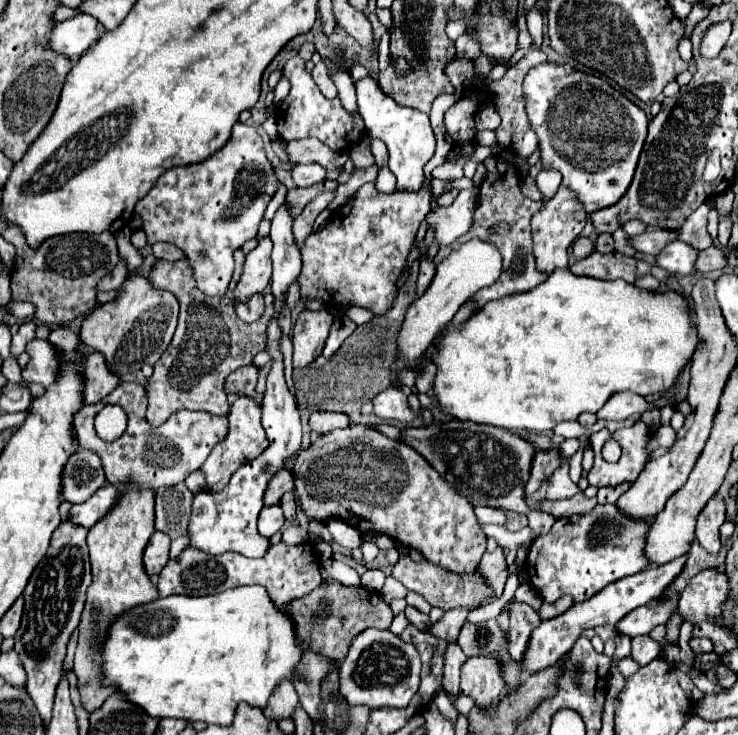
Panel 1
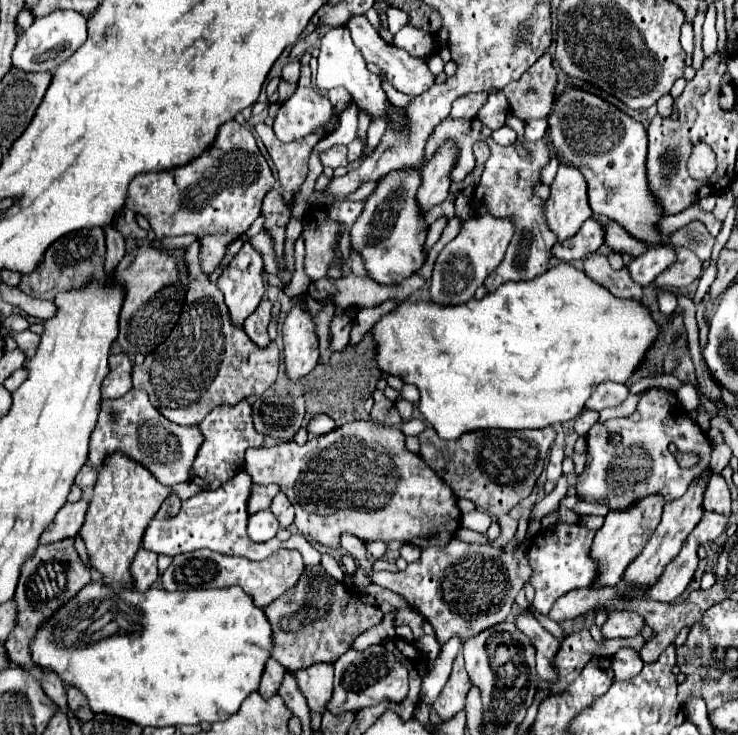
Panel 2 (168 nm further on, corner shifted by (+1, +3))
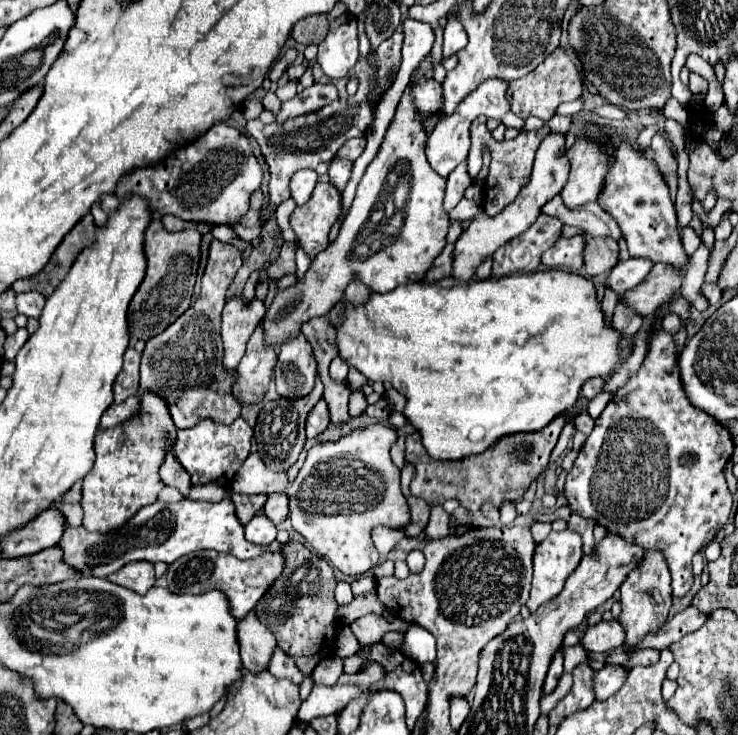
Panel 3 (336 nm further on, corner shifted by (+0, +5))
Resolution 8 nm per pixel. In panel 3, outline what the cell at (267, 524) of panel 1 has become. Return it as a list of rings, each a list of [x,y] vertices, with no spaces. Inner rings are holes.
[[[265,514],[255,516],[247,526],[245,526],[245,538],[253,544],[271,544],[277,536],[275,524],[271,524]]]

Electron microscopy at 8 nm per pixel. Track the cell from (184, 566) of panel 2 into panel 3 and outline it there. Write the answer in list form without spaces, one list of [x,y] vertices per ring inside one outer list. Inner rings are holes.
[[[199,550],[195,554],[181,556],[167,570],[169,590],[175,594],[201,594],[207,590],[223,590],[231,602],[231,610],[235,618],[245,618],[249,610],[263,598],[263,594],[271,588],[271,584],[281,576],[287,558],[283,554],[263,554],[263,558],[239,560],[231,554],[221,554],[213,550]]]

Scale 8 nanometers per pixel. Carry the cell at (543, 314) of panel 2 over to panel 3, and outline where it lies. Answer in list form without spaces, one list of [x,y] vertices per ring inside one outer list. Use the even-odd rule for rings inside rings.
[[[545,270],[545,272],[535,272],[535,274],[519,274],[519,276],[507,276],[507,278],[487,278],[483,280],[473,280],[469,284],[453,286],[453,288],[439,288],[431,284],[407,284],[407,286],[397,286],[393,292],[387,294],[377,294],[373,292],[369,302],[363,306],[353,306],[347,304],[347,318],[343,326],[337,330],[337,348],[341,358],[349,364],[355,366],[367,380],[381,380],[381,382],[391,382],[393,388],[403,392],[407,396],[407,408],[405,416],[407,420],[421,432],[423,436],[423,446],[427,452],[437,458],[437,460],[455,460],[455,458],[465,458],[465,454],[479,454],[495,442],[495,438],[501,438],[503,434],[513,434],[513,432],[531,432],[531,430],[541,430],[547,426],[555,416],[571,410],[579,398],[581,386],[595,378],[595,376],[609,376],[613,368],[617,366],[619,354],[621,354],[621,332],[615,330],[611,322],[607,322],[605,312],[601,310],[601,302],[597,300],[597,290],[595,284],[581,274],[565,272],[565,270]]]

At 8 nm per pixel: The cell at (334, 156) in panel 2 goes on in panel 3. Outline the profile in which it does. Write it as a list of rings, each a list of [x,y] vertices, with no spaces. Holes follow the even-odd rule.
[[[351,138],[337,150],[337,158],[347,158],[355,162],[363,150],[365,150],[365,138]]]

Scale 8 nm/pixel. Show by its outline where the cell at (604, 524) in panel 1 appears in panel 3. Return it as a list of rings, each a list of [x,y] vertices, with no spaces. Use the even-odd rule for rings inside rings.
[[[563,530],[563,532],[551,532],[541,544],[537,544],[533,554],[533,588],[531,598],[527,600],[527,608],[535,612],[541,604],[553,600],[565,586],[565,580],[573,574],[581,560],[581,536],[575,530]]]

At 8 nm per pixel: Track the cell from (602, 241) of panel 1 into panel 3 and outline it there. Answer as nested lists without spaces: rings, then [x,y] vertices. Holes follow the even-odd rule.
[[[607,288],[604,293],[604,297],[601,302],[601,307],[603,312],[605,312],[605,318],[607,318],[607,322],[611,322],[613,318],[613,312],[615,306],[618,302],[619,296],[611,289]]]

